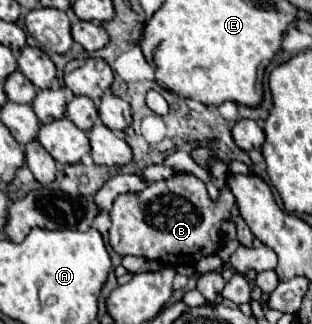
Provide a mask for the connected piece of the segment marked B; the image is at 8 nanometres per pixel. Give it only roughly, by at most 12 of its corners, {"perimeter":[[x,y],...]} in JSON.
{"perimeter":[[173,174],[111,208],[121,256],[195,266],[235,196]]}

